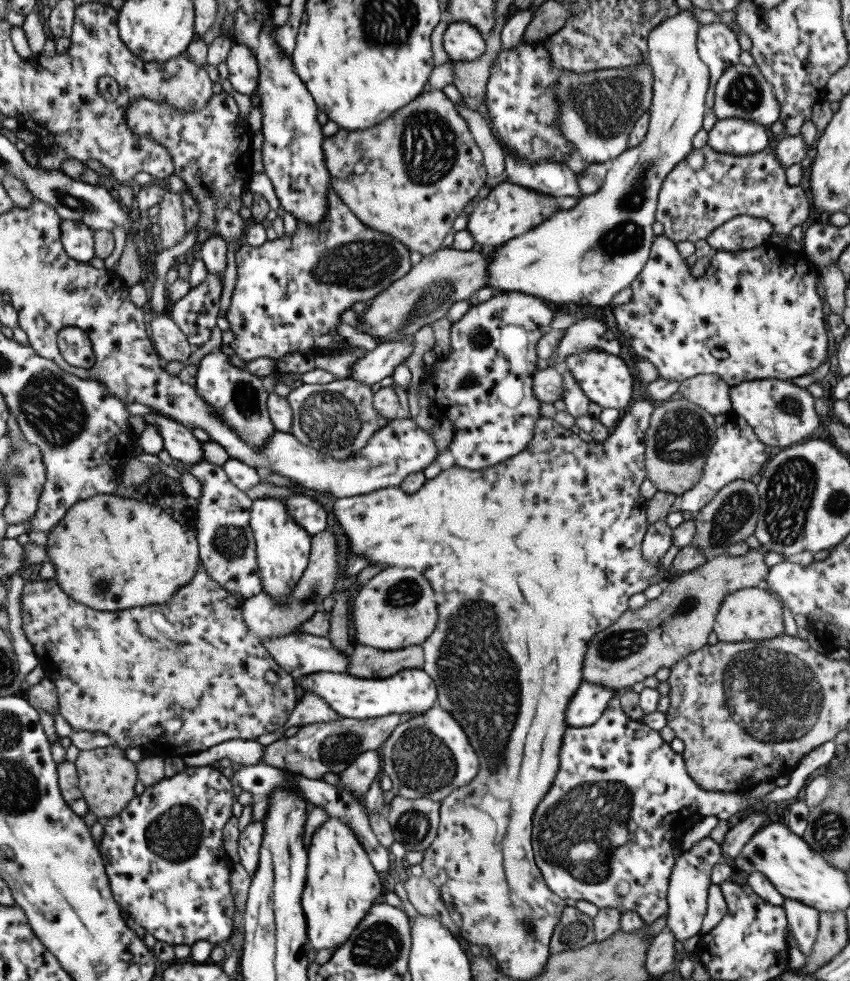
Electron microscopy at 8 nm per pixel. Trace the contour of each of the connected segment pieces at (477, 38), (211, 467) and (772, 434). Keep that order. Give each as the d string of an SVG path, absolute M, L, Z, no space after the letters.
M449 23L444 32L444 50L452 61L472 61L485 53L486 36L467 23Z
M204 461L183 464L182 468L202 484L202 496L196 512L198 521L192 526L193 531L198 532L199 562L206 567L214 582L231 594L240 592L245 599L257 596L262 592L262 580L256 560L256 544L249 526L253 501L236 488L220 465Z
M778 379L746 381L730 389L733 411L748 422L758 440L766 446L780 446L782 449L812 438L812 433L820 426L814 400L806 388Z

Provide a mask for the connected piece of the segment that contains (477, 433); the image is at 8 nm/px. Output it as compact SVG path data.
M500 292L489 300L470 307L470 310L451 324L450 353L435 360L436 368L424 372L420 384L427 385L430 398L429 413L435 419L444 417L454 426L454 437L449 445L450 452L461 468L488 469L526 450L534 438L534 426L540 418L540 402L534 395L532 372L538 370L536 352L540 340L552 325L554 314L546 306L548 302L522 292Z

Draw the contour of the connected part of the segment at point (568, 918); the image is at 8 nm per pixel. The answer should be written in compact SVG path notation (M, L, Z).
M564 907L549 943L550 954L579 950L594 942L593 919L582 913L577 907Z

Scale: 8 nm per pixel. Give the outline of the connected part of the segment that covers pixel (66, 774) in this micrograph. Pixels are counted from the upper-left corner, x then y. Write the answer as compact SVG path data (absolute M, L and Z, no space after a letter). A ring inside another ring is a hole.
M64 759L62 763L57 765L57 768L59 776L58 784L66 804L76 814L84 818L86 813L88 813L88 806L78 786L79 780L75 763Z

